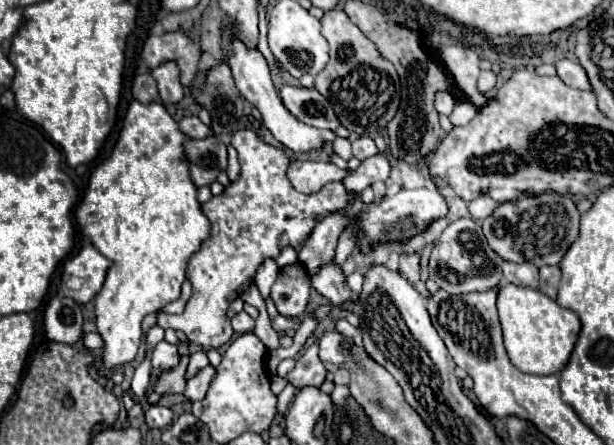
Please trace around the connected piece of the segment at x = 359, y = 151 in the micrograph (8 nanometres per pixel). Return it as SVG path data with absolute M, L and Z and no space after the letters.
M361 135L359 139L355 139L353 141L353 155L357 157L357 159L367 159L367 157L373 157L373 155L377 155L379 153L379 149L377 149L377 145L375 145L375 141L371 139L371 137L367 137L367 135Z

